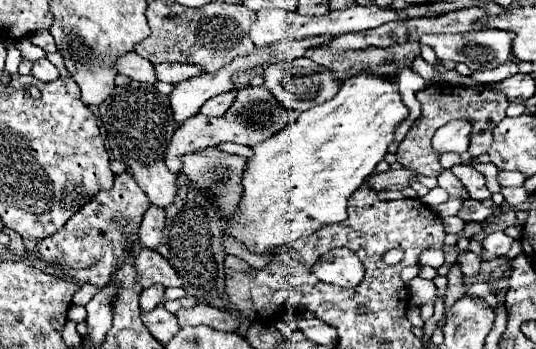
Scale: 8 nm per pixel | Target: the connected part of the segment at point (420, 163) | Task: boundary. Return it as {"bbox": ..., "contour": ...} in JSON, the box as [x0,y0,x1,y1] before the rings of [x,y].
{"bbox":[397,82,509,176],"contour":[[[439,82],[439,84],[431,84],[427,90],[417,92],[417,100],[421,102],[421,116],[419,120],[409,128],[405,140],[399,144],[397,148],[397,162],[401,162],[407,168],[413,168],[417,172],[421,172],[421,176],[429,176],[429,144],[431,138],[435,134],[437,128],[441,128],[443,124],[447,124],[449,120],[457,120],[457,118],[465,118],[471,122],[473,132],[471,132],[471,156],[479,156],[485,154],[489,144],[491,144],[491,132],[495,128],[495,124],[505,118],[505,110],[509,106],[509,100],[503,96],[503,92],[497,92],[489,86],[473,86],[473,88],[465,88],[465,86],[455,86],[455,84],[447,84],[447,82]]]}

